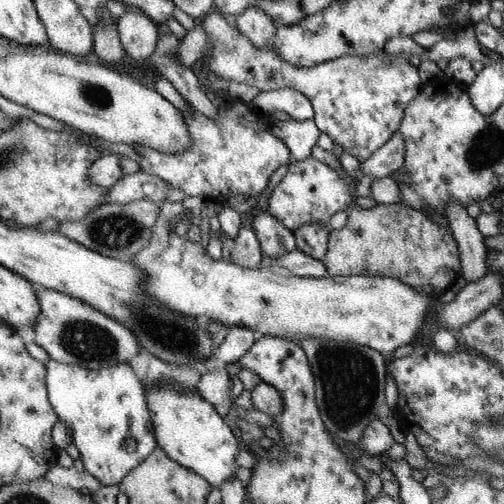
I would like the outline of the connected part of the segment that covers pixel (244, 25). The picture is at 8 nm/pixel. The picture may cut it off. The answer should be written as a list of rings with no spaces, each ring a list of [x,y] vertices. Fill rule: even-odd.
[[[248,8],[236,16],[236,27],[256,48],[268,48],[276,35],[275,24],[258,8]]]

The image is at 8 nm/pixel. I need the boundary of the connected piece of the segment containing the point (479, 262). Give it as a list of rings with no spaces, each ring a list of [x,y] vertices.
[[[458,202],[446,204],[444,216],[462,257],[462,278],[466,284],[484,278],[488,271],[486,244],[476,222]]]

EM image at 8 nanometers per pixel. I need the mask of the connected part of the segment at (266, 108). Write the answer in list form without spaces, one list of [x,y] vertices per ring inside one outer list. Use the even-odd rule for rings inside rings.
[[[294,88],[262,91],[257,94],[252,103],[268,115],[278,110],[285,112],[296,122],[313,120],[315,116],[310,100]]]

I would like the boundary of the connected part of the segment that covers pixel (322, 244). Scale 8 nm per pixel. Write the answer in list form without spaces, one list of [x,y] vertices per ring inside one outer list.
[[[318,222],[304,224],[296,232],[293,232],[297,250],[304,252],[304,255],[312,259],[323,261],[327,255],[328,240],[331,235],[331,228],[320,226]]]

